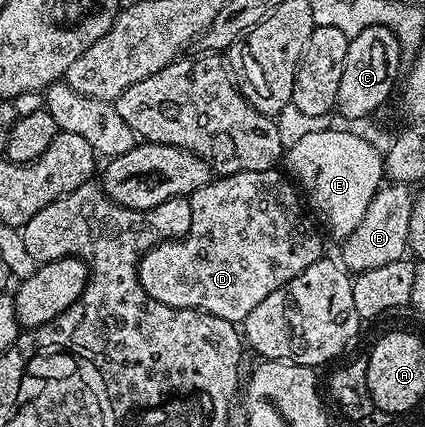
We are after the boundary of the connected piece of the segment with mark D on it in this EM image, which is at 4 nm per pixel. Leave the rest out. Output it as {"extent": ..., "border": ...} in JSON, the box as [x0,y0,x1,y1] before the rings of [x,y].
{"extent":[136,169,322,324],"border":[[[277,169],[244,171],[214,178],[213,182],[188,196],[191,227],[186,235],[155,242],[142,254],[137,264],[136,282],[143,285],[146,295],[163,305],[206,311],[209,315],[240,324],[263,297],[271,297],[275,289],[287,285],[287,281],[303,273],[307,265],[322,258],[321,239],[313,228],[314,220],[301,212],[301,203],[303,207],[298,188]]]}

